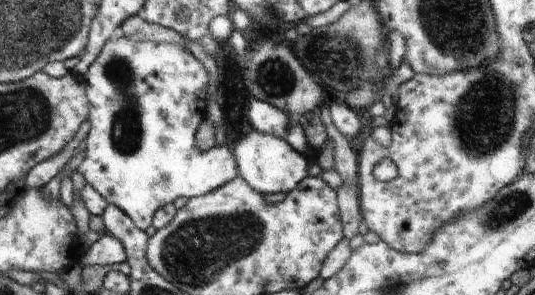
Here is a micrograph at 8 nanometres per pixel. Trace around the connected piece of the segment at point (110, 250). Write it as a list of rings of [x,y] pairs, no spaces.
[[[104,235],[97,242],[89,246],[83,258],[79,260],[79,266],[109,266],[120,264],[126,260],[125,248],[117,238]]]

